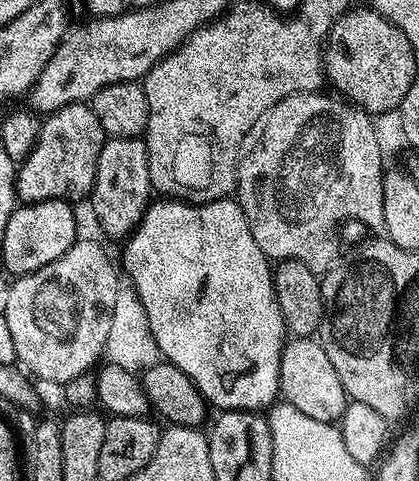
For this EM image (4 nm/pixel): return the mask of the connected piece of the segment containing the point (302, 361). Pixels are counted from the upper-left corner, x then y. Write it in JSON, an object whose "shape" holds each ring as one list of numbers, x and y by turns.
{"shape":[[294,337,283,346,278,389,285,402,300,409,304,417,312,417,312,421,337,424,346,412,346,390,340,385,340,377,336,377,336,369,332,369,332,361,328,361,328,355,317,338]]}

